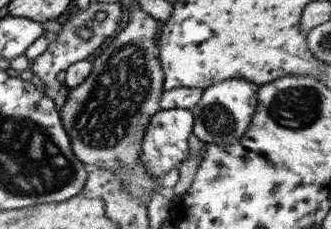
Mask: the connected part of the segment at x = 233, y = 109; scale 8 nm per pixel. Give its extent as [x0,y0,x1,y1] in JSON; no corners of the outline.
[191,78,259,144]

